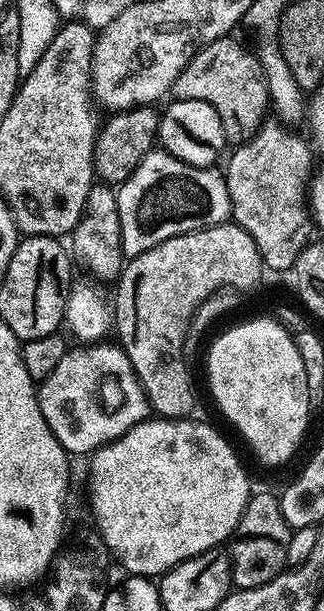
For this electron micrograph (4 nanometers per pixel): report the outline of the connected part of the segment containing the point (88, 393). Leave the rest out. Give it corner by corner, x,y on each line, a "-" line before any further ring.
108,344
67,348
64,359
37,386
40,411
67,454
93,454
147,420
151,412
128,355
117,344

